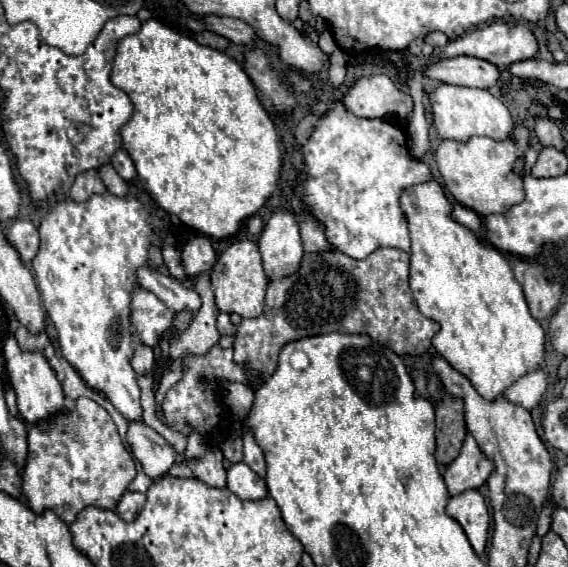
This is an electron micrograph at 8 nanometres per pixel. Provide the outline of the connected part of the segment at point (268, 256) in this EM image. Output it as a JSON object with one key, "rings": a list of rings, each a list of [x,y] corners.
{"rings":[[[274,212],[260,234],[258,246],[266,276],[270,280],[292,276],[300,268],[300,260],[304,256],[294,214]]]}

